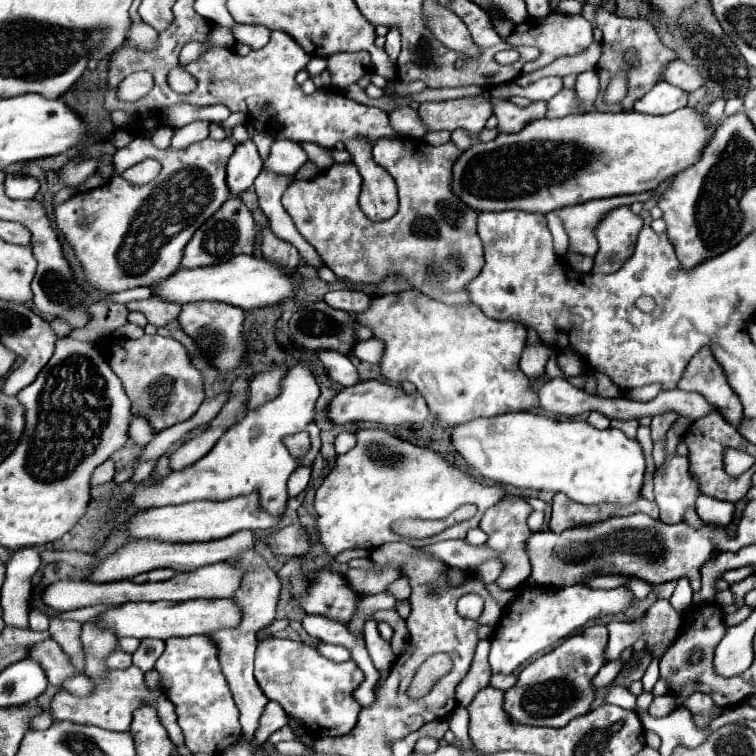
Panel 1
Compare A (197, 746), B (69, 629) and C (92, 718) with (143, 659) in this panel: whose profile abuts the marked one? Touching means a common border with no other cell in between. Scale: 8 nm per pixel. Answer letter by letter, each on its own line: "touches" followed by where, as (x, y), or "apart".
A: touches (160, 655)
B: apart
C: touches (138, 668)

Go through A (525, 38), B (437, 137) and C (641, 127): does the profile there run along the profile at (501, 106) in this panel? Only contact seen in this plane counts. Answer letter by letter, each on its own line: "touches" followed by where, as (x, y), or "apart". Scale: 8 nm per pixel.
A: apart
B: apart
C: touches (522, 127)

